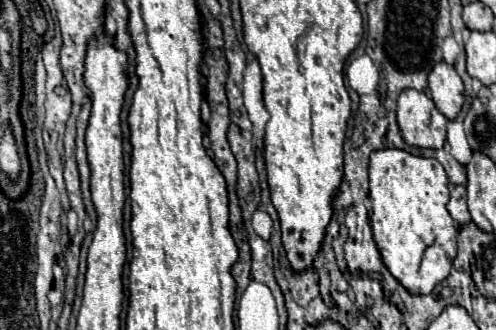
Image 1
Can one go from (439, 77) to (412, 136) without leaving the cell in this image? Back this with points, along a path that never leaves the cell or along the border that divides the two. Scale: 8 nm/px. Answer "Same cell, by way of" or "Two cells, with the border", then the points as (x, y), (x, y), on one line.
Two cells, with the border (427, 90), (429, 96), (434, 100), (438, 111), (449, 120)

